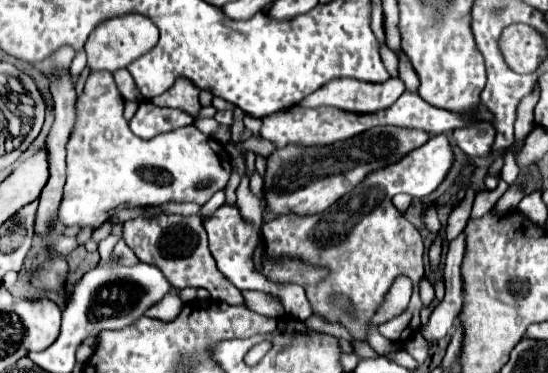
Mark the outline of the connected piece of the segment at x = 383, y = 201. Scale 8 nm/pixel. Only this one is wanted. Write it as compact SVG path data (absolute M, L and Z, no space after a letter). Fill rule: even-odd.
M435 135L413 153L407 153L401 161L369 173L353 191L343 195L327 211L307 217L305 223L297 223L295 215L281 215L265 221L261 227L265 247L273 257L291 255L331 269L323 283L317 287L307 287L313 313L319 313L329 321L343 323L357 341L365 341L367 323L383 305L383 299L395 277L407 275L413 283L413 295L407 309L379 325L379 333L387 339L405 341L421 327L419 311L423 305L419 299L419 281L425 273L423 239L419 231L393 207L391 197L397 193L407 193L411 197L425 197L433 193L449 173L451 165L453 151L449 139L445 135ZM333 295L349 297L351 309L339 309L333 301ZM411 321L413 331L405 331Z

